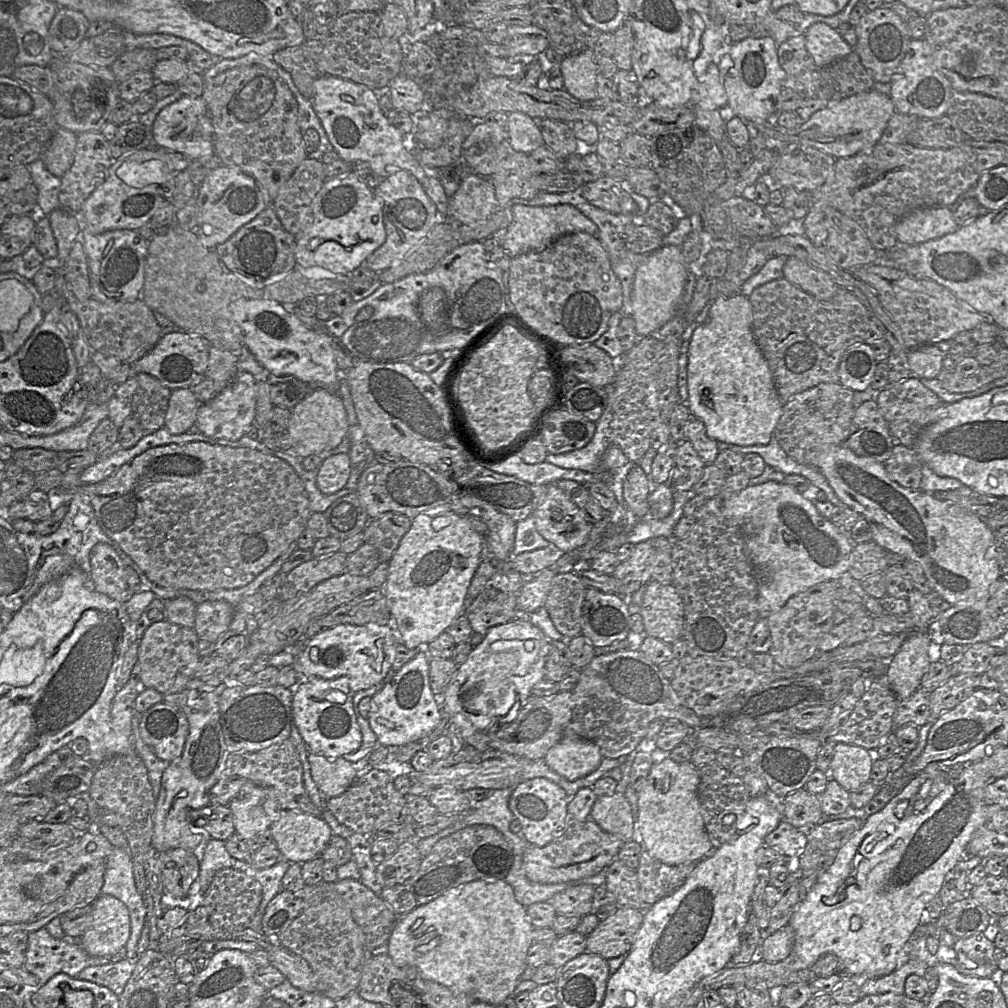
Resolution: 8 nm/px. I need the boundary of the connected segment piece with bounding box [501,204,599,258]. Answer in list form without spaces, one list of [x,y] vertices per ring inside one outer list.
[[[515,204],[511,212],[512,221],[501,245],[511,258],[529,251],[541,251],[560,236],[569,233],[584,232],[598,238],[599,230],[597,225],[570,204],[541,207]]]

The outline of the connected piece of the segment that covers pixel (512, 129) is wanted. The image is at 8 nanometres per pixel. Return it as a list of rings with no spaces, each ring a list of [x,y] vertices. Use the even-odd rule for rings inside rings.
[[[512,112],[508,115],[507,131],[512,150],[530,154],[544,145],[539,121],[522,112]]]

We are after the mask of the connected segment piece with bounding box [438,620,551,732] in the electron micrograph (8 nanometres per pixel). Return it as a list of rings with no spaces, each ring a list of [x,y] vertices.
[[[511,620],[488,629],[482,642],[473,647],[440,698],[450,716],[462,715],[476,730],[486,732],[515,704],[525,704],[532,687],[545,678],[545,663],[551,640],[527,621]]]

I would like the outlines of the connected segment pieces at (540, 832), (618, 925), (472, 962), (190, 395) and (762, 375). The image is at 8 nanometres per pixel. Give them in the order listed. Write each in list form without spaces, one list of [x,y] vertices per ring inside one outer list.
[[[534,778],[522,781],[514,788],[509,809],[521,824],[521,831],[529,845],[543,847],[560,836],[567,824],[567,805],[570,796],[557,784],[546,778]]]
[[[619,907],[609,918],[600,921],[587,936],[586,952],[609,960],[626,955],[640,929],[644,910]]]
[[[474,880],[448,890],[427,904],[418,906],[409,913],[398,916],[388,940],[388,955],[398,967],[414,972],[418,977],[437,982],[455,993],[465,994],[475,1002],[497,1005],[513,996],[514,990],[521,981],[521,975],[528,967],[527,952],[533,944],[532,934],[535,928],[531,924],[527,908],[517,902],[513,888],[505,880]]]
[[[177,388],[171,392],[164,427],[172,434],[182,434],[195,429],[200,402],[191,388]]]
[[[741,293],[714,300],[706,320],[692,334],[688,347],[687,407],[705,426],[709,438],[738,446],[767,445],[782,415],[783,404],[774,386],[767,362],[753,335],[749,297]]]

